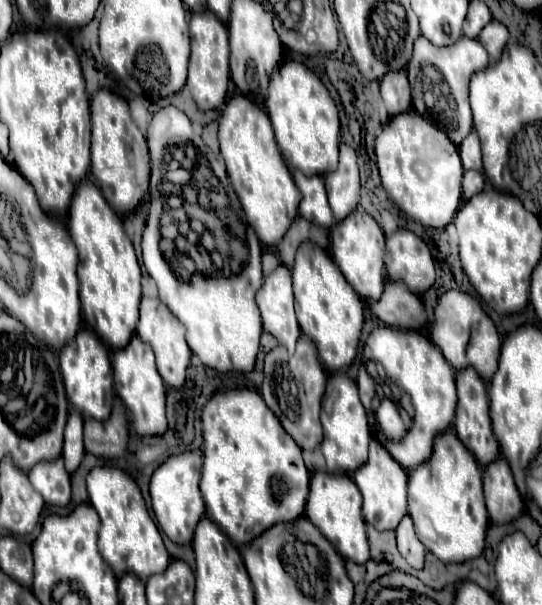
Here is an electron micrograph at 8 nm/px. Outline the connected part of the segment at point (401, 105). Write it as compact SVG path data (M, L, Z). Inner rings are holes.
M404 69L386 73L386 77L382 77L382 81L380 81L380 89L382 89L382 99L384 99L390 115L398 115L398 113L412 109L408 75Z

